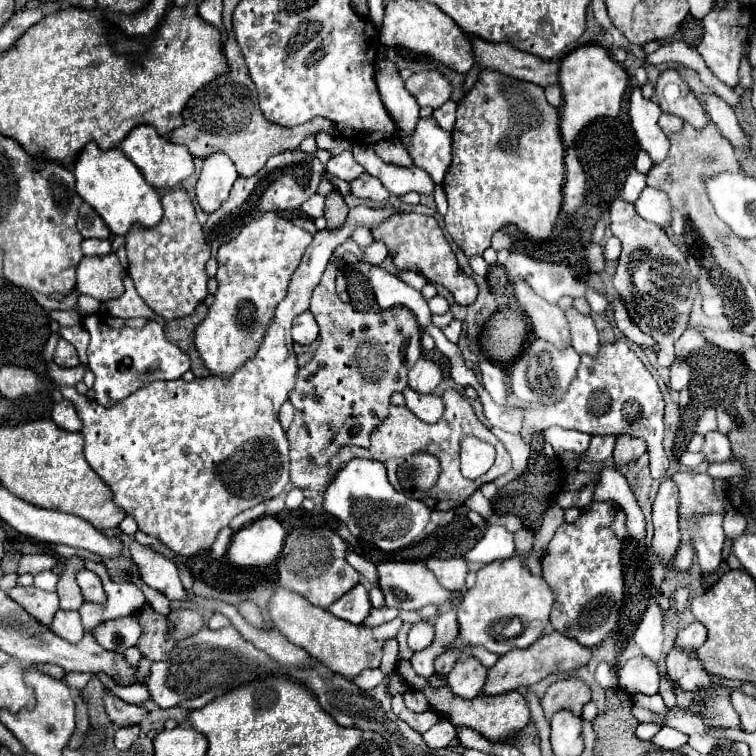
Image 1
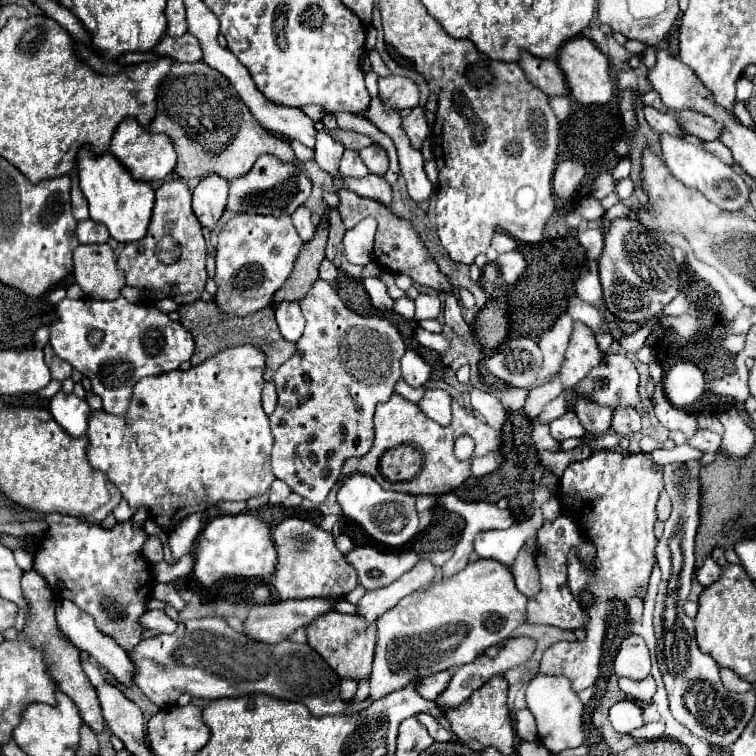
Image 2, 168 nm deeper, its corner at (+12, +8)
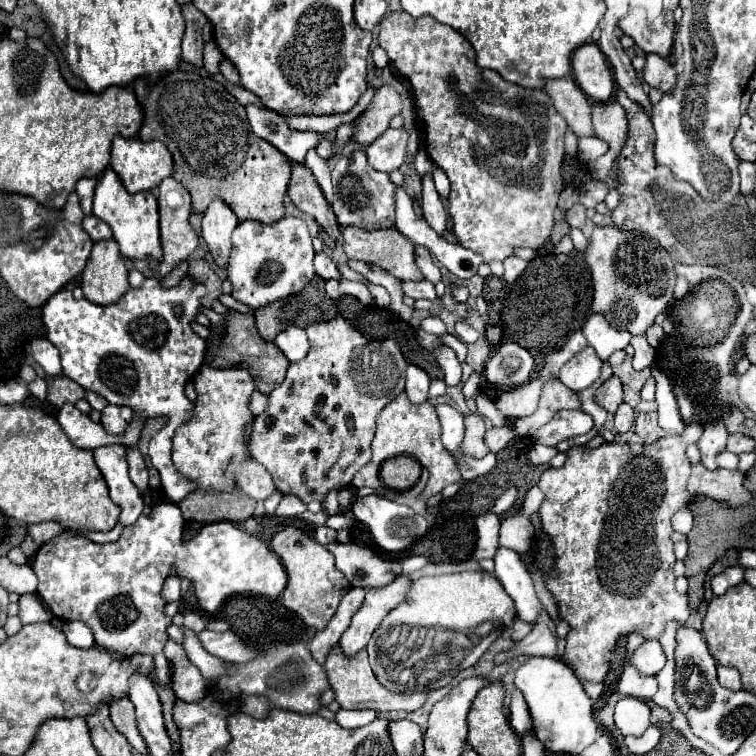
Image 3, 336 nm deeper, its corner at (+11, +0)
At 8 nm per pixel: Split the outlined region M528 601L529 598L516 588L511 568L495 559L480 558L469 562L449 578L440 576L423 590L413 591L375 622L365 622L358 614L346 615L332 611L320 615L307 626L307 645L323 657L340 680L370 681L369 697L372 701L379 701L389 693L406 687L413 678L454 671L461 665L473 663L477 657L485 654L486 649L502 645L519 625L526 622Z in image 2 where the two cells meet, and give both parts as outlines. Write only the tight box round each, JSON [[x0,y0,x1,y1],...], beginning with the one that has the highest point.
[[369,559,529,701],[307,611,377,682]]

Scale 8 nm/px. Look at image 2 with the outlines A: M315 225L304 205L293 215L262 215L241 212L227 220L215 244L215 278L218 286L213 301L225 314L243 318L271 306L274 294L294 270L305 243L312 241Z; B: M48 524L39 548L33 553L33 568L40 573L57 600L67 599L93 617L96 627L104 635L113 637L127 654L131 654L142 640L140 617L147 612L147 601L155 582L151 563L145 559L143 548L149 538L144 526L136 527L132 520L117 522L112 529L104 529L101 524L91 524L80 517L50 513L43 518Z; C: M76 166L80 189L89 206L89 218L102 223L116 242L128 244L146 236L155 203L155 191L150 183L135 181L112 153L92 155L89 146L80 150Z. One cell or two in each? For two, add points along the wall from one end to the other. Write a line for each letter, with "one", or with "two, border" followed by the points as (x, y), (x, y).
A: two, border (291, 215), (293, 227), (304, 243)
B: one
C: one

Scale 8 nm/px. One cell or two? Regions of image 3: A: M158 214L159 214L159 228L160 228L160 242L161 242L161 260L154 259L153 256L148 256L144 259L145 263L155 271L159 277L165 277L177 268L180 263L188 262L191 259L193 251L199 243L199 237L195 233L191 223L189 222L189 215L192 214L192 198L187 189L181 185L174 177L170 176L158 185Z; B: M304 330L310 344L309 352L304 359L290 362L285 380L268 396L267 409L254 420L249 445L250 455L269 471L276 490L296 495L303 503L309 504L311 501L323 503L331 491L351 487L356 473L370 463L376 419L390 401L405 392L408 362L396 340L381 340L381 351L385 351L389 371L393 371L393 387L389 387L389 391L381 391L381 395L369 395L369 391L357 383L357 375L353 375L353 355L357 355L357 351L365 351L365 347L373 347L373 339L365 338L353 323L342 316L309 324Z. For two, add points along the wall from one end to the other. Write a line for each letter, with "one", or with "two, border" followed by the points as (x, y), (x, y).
A: one
B: one

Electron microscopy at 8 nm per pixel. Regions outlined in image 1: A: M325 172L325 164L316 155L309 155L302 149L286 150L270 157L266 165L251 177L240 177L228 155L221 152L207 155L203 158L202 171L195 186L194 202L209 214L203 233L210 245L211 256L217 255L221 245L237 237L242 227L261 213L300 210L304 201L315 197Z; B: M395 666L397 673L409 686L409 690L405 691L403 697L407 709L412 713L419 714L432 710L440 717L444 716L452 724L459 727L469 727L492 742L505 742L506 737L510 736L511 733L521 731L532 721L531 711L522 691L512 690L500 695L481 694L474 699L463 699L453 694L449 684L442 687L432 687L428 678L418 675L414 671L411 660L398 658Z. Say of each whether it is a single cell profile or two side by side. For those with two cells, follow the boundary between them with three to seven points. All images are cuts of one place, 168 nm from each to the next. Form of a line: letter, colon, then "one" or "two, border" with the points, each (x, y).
A: two, border (239, 176), (233, 182), (227, 198), (209, 214)
B: two, border (409, 690), (418, 690), (425, 697), (430, 709)

